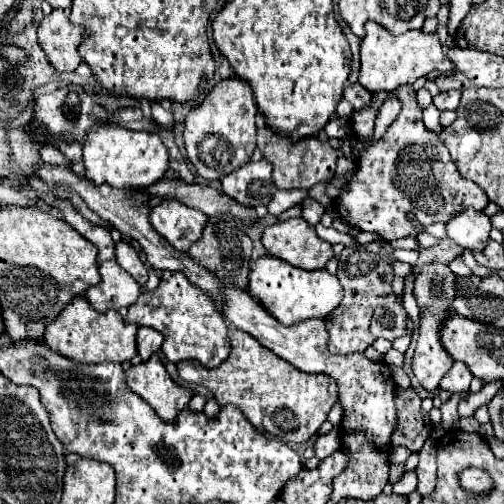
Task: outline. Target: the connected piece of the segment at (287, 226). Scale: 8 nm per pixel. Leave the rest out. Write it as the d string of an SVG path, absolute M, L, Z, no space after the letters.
M302 218L276 222L264 228L262 244L268 254L290 262L302 270L324 268L334 258L332 244L316 236L314 226Z

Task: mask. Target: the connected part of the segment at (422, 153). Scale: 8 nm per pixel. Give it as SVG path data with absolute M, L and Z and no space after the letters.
M402 86L394 94L374 94L374 100L364 110L354 110L350 116L350 128L358 138L370 138L374 134L374 120L386 98L396 98L402 102L402 110L390 124L386 134L370 144L366 152L356 160L356 170L346 186L346 190L336 200L336 212L340 218L364 232L376 232L384 240L396 240L412 236L416 232L408 214L414 214L418 226L428 226L434 222L448 222L466 208L484 210L488 204L486 192L470 180L464 180L446 146L438 134L430 132L422 124L422 110L416 106L416 94L412 86Z

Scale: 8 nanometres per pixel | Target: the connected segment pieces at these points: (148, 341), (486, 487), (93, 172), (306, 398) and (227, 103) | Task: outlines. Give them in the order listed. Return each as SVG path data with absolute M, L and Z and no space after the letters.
M138 328L136 334L136 346L138 346L138 354L142 356L142 360L148 360L154 352L160 350L162 346L162 334L158 330L150 330L150 328Z
M473 467L467 468L459 474L459 483L474 498L480 498L480 494L484 496L494 486L492 478L484 470Z
M94 126L84 150L86 178L94 182L94 186L108 184L122 190L142 190L162 180L168 170L168 150L158 134L132 132L122 126Z
M232 330L230 340L232 352L220 368L208 370L194 360L186 360L176 364L178 376L186 382L208 388L222 408L228 404L240 408L254 426L262 426L268 434L282 442L300 444L310 440L324 424L330 408L336 404L336 382L326 374L306 374L296 370L242 330Z
M240 78L220 80L206 100L188 112L184 122L186 158L194 164L198 176L204 180L220 180L250 162L256 148L256 114L254 94L250 92L248 82L242 82Z

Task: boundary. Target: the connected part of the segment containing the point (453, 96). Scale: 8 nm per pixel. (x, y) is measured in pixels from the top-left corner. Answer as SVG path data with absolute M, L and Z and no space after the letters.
M448 90L448 92L440 92L434 98L434 106L444 112L444 110L456 110L460 104L460 92L458 90Z

